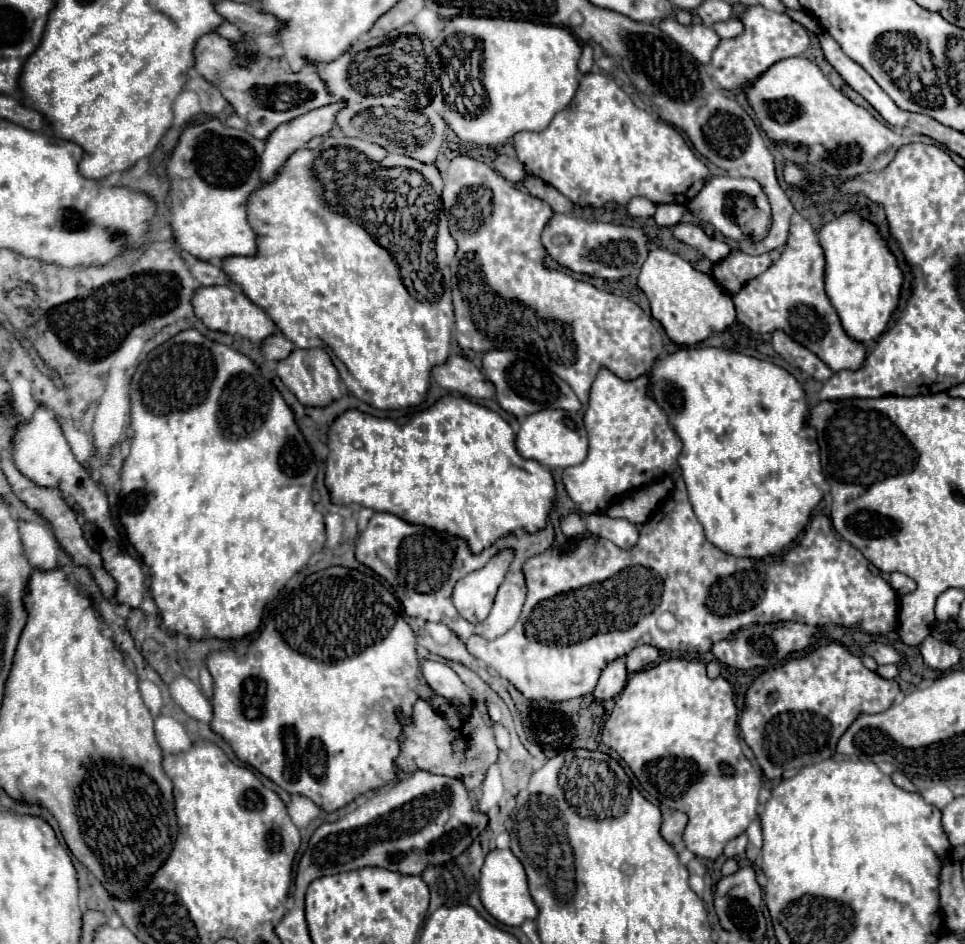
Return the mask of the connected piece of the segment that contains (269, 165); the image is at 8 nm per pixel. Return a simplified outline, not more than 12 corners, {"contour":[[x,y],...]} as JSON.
{"contour":[[344,102],[312,110],[266,140],[260,180],[272,182],[284,162],[334,126]]}

